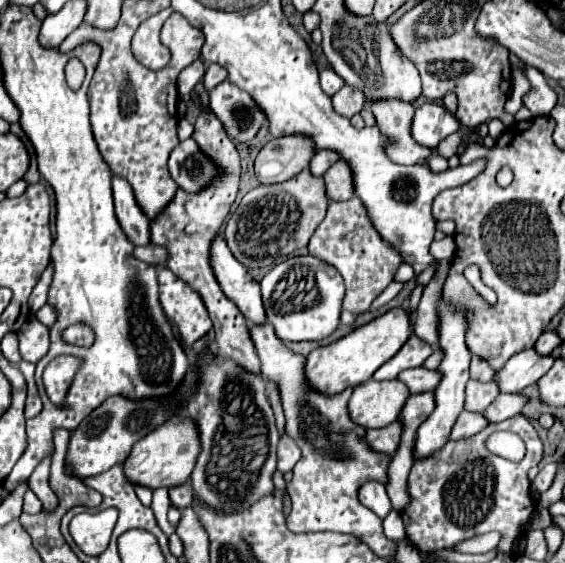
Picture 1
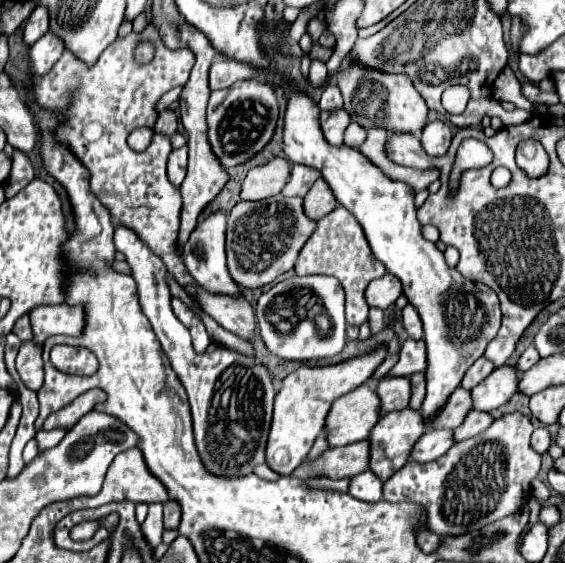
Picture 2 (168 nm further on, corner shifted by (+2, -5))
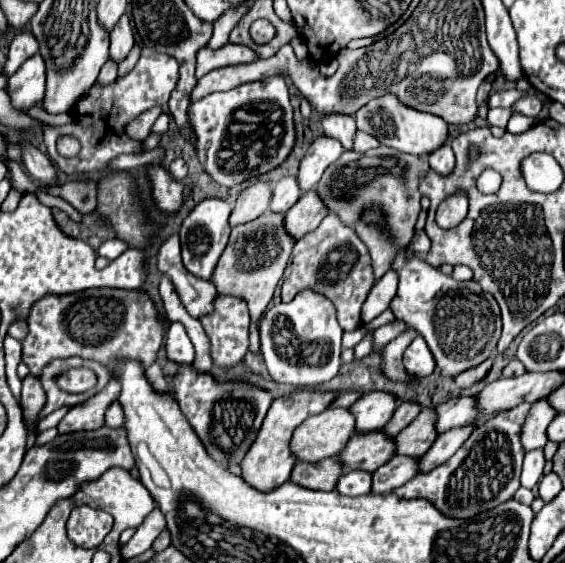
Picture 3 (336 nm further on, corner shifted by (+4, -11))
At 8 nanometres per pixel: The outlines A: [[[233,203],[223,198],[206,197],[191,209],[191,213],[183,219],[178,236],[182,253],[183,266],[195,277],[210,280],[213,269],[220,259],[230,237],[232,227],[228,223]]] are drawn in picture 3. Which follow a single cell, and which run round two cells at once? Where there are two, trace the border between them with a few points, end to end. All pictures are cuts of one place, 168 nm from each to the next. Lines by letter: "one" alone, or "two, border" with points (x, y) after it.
A: one

